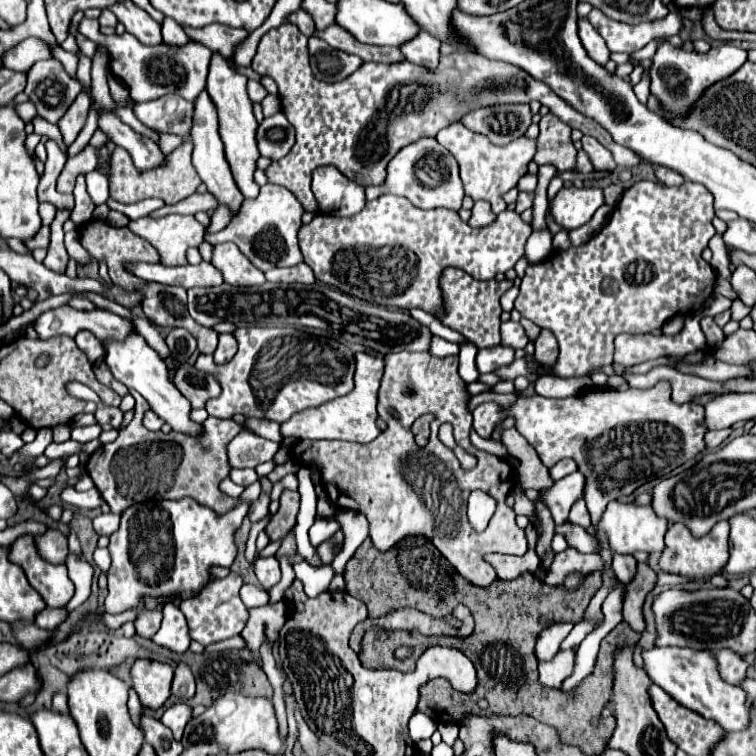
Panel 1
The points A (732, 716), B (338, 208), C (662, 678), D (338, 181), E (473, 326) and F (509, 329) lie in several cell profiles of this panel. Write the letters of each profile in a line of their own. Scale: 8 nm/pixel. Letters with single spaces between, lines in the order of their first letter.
A C
B D
E
F

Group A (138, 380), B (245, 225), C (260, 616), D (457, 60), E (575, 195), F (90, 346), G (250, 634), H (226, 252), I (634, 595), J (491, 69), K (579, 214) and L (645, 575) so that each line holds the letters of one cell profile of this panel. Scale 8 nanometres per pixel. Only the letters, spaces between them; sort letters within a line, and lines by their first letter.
A
B
C G
D J
E K
F
H
I L

